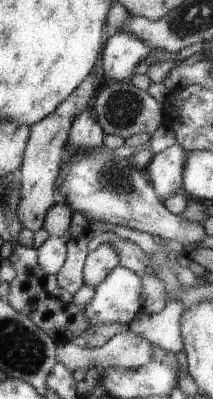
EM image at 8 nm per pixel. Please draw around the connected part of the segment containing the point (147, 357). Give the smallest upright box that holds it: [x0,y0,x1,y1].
[56,330,152,372]

